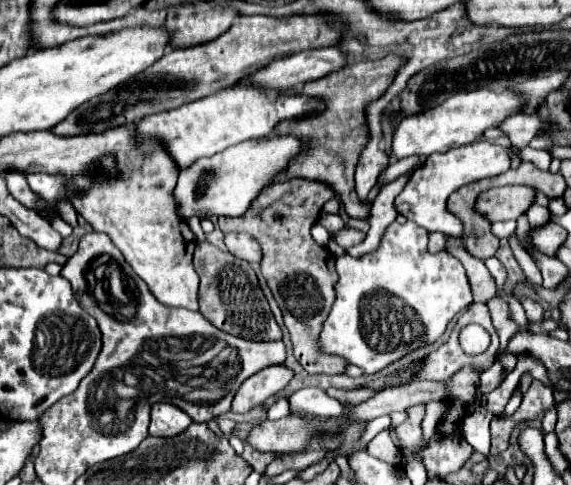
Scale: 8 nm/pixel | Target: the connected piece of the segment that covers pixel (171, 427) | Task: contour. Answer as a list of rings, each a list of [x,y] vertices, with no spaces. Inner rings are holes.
[[[162,402],[152,404],[152,418],[150,418],[150,434],[152,436],[170,438],[170,436],[184,432],[190,424],[192,424],[192,420],[178,406],[162,404]]]

